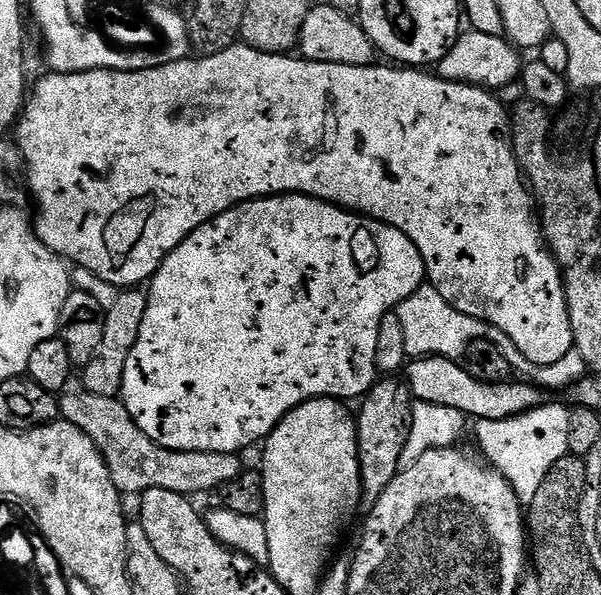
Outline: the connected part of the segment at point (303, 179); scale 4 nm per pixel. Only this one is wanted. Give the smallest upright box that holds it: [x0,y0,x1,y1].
[16,42,574,366]

